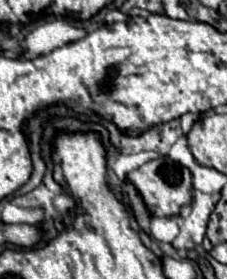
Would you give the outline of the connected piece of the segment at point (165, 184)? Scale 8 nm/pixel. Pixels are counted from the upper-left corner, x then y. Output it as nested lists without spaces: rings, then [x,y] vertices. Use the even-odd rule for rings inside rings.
[[[160,157],[160,159],[148,161],[142,167],[128,173],[126,179],[136,185],[136,189],[140,191],[140,195],[142,195],[146,207],[148,207],[148,211],[156,217],[178,215],[180,209],[184,205],[190,205],[190,201],[192,201],[192,175],[186,167],[170,161],[170,157]]]

